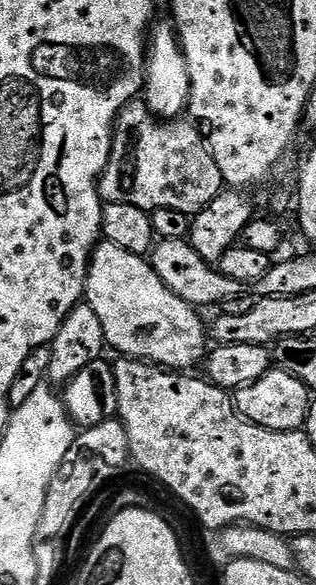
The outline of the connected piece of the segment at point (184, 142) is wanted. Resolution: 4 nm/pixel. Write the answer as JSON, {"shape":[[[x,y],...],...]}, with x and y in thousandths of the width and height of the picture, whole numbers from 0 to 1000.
{"shape":[[[440,166],[389,181],[364,203],[364,232],[351,243],[345,275],[310,304],[313,338],[329,349],[434,350],[434,357],[468,364],[497,357],[560,357],[560,364],[611,371],[696,333],[712,320],[699,289],[687,289],[687,275],[674,275],[674,262],[639,222],[614,209],[579,209],[576,202],[497,207],[494,197]]]}

